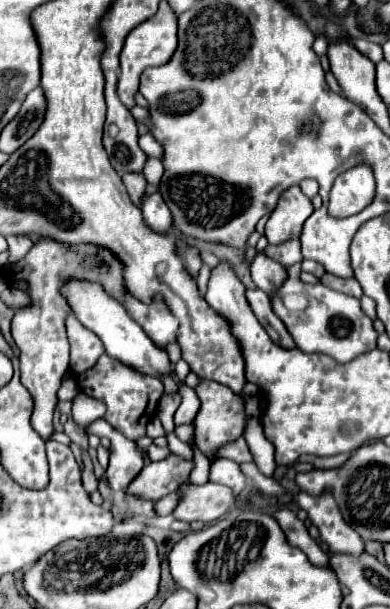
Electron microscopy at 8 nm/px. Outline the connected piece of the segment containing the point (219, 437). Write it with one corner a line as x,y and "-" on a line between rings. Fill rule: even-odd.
202,379
196,387
196,393
200,397
200,411
196,419
196,447
210,459
216,461
216,453
222,445
236,441
244,431
244,403
240,395
232,393
226,385
220,385
216,381

